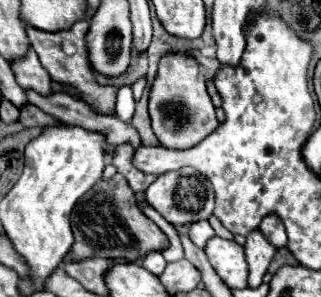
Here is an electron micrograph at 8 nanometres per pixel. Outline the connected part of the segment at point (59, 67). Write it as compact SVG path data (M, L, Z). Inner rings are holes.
M79 20L73 28L69 30L61 30L61 32L43 32L43 30L35 30L35 28L27 28L27 36L29 42L33 46L33 50L37 52L43 68L49 72L53 82L59 84L67 84L71 88L75 88L79 92L79 96L83 96L83 102L89 106L95 106L99 114L113 114L115 112L115 98L117 98L117 88L115 86L101 86L97 84L93 70L89 68L89 58L87 58L87 44L85 44L85 36L89 30L89 22L87 20ZM71 44L73 52L69 52L65 46Z

